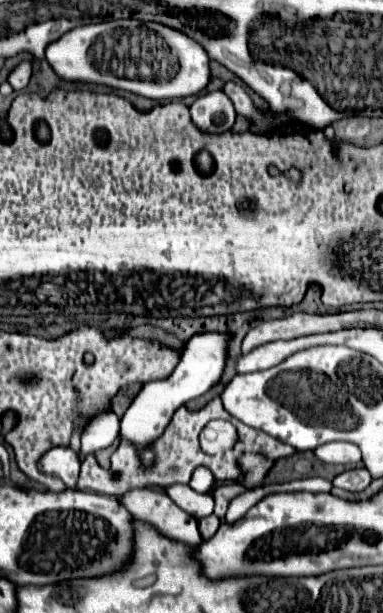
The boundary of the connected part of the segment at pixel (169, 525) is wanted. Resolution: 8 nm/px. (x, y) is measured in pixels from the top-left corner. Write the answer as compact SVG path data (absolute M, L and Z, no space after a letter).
M135 488L119 496L119 502L137 518L151 522L161 530L161 534L199 546L203 542L197 520L183 512L165 492L151 488Z

